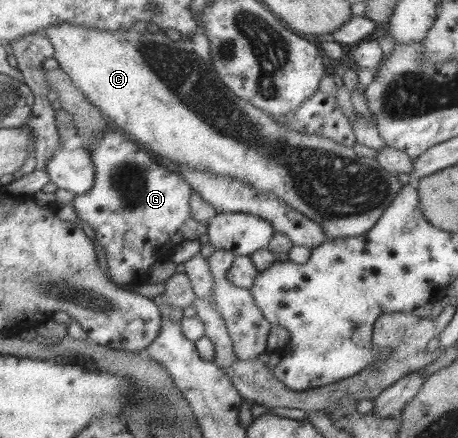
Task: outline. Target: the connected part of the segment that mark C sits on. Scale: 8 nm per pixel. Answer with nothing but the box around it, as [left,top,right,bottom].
[43,23,402,239]

